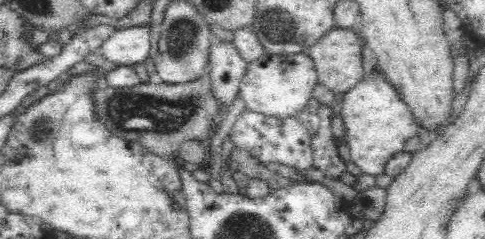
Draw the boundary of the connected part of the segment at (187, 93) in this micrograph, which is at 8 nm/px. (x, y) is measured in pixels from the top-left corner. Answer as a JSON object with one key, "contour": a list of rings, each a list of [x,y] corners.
{"contour":[[[207,72],[196,81],[182,84],[142,82],[133,87],[112,87],[102,82],[90,95],[96,119],[118,139],[134,141],[164,159],[171,159],[184,140],[210,139],[215,132],[213,118],[220,115]]]}

